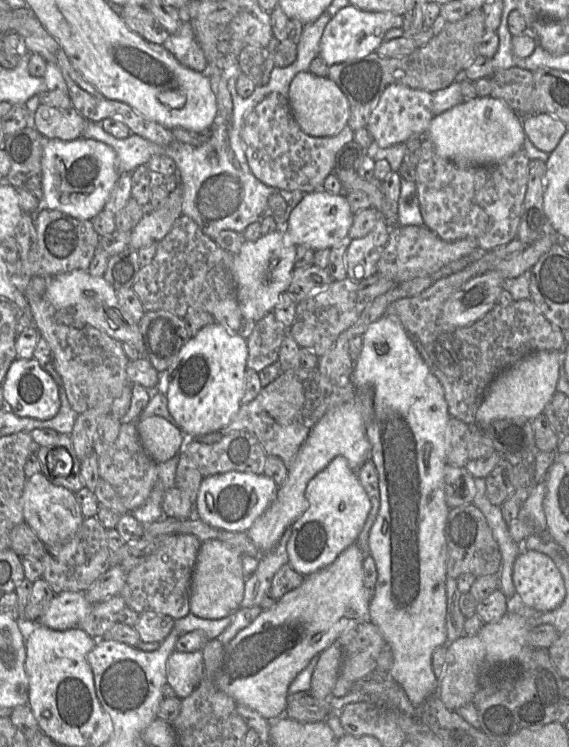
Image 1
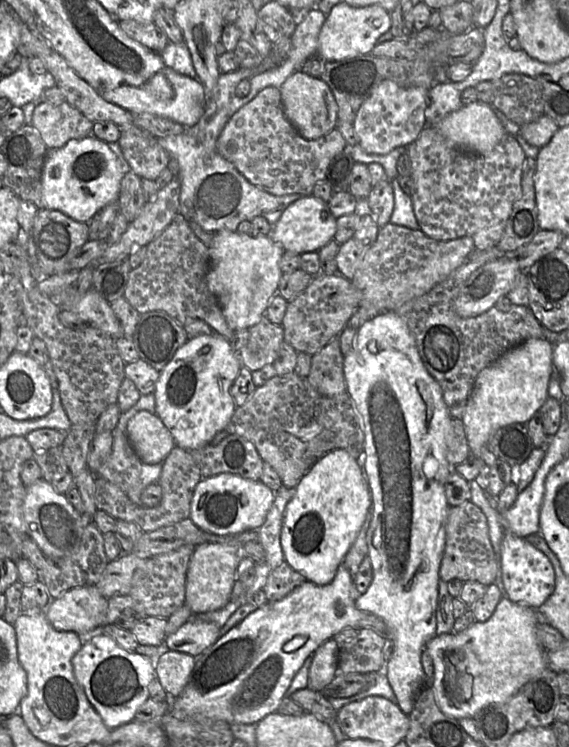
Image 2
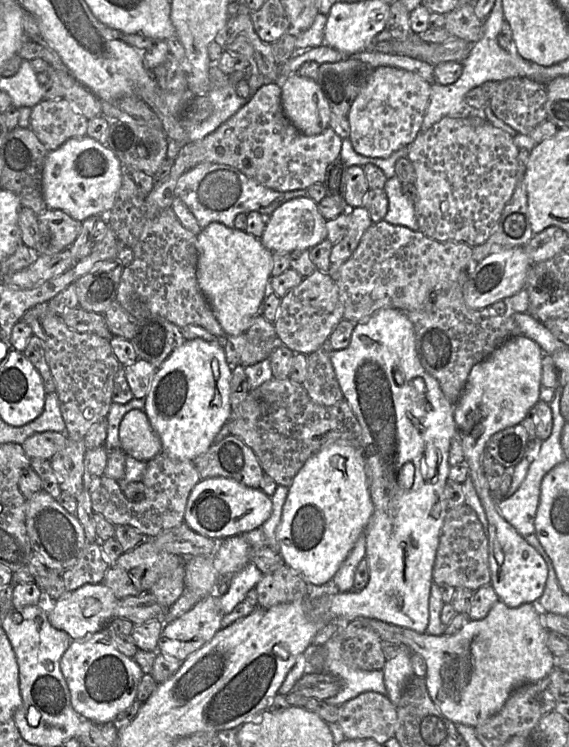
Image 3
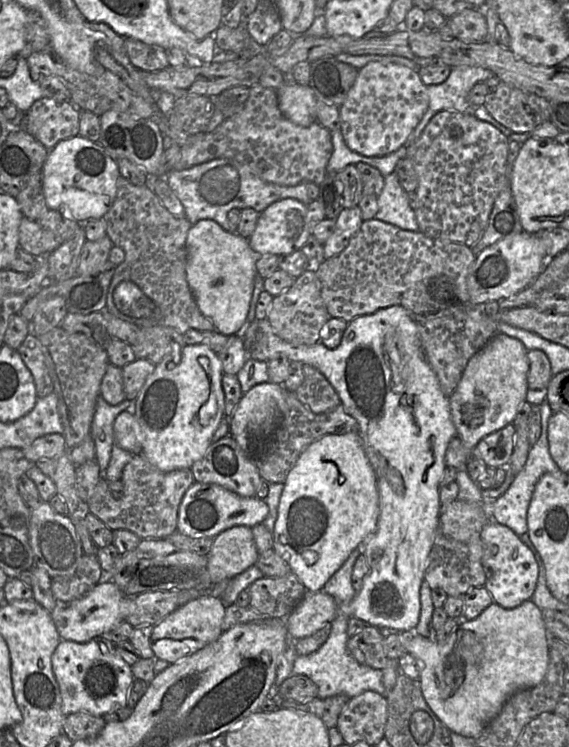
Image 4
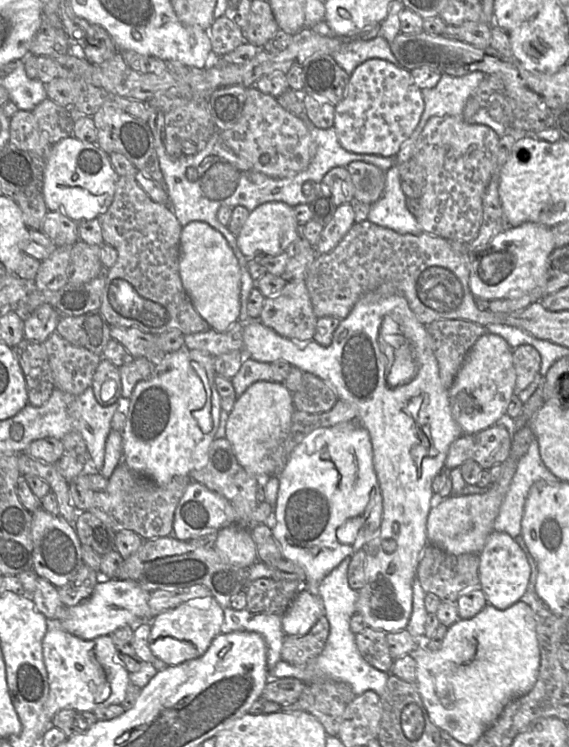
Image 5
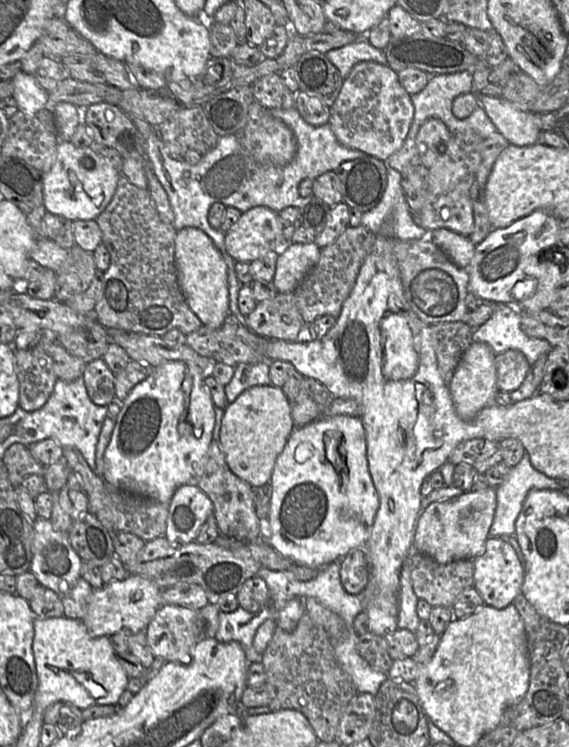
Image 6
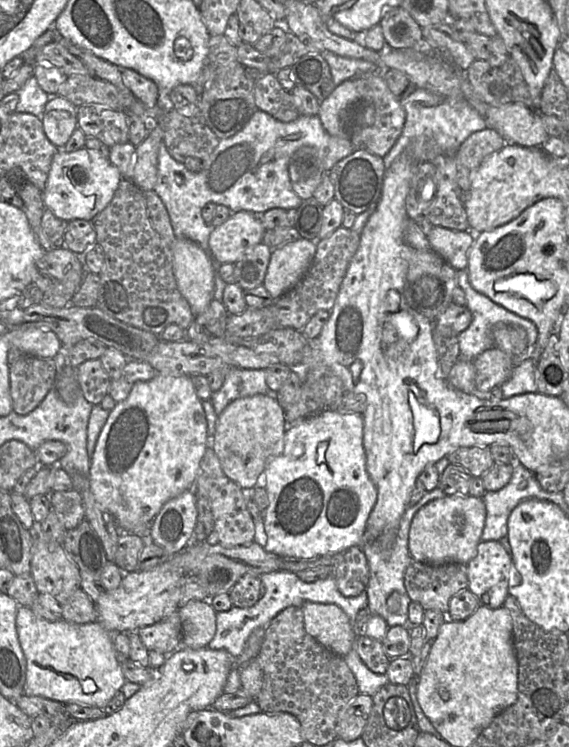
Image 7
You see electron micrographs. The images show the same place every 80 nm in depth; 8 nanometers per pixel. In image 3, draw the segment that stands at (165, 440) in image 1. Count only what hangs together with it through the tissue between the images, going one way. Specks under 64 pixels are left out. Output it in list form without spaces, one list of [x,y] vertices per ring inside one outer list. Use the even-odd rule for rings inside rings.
[[[130,410],[119,426],[120,448],[129,456],[148,462],[162,452],[159,436],[144,410]]]

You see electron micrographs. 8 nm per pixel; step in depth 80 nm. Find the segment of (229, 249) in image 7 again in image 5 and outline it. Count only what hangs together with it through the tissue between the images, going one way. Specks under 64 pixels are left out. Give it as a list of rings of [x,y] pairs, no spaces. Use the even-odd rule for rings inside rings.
[[[284,202],[264,203],[250,212],[242,229],[236,235],[239,250],[247,259],[277,256],[291,251],[291,245],[298,238],[299,223],[293,207]]]

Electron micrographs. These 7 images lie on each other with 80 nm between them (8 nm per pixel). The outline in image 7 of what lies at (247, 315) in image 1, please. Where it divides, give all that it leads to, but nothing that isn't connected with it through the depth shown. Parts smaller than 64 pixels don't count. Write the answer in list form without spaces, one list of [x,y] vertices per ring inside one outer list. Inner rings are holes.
[[[176,238],[173,244],[173,271],[182,296],[196,316],[214,299],[216,262],[198,243]]]

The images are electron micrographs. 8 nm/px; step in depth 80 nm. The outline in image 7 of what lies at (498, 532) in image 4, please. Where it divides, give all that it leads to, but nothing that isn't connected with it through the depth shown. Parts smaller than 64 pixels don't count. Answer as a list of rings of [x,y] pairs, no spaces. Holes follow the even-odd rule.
[[[481,541],[475,557],[467,563],[467,588],[481,605],[502,607],[509,595],[509,580],[515,570],[511,554],[500,541]]]

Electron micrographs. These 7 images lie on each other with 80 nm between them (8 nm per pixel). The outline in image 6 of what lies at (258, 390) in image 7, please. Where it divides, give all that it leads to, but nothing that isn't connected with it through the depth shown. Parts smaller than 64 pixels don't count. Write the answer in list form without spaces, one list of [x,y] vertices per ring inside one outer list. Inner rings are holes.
[[[268,361],[258,363],[242,363],[235,366],[235,372],[231,381],[225,386],[225,394],[228,403],[232,403],[237,397],[250,387],[272,385],[269,377]]]

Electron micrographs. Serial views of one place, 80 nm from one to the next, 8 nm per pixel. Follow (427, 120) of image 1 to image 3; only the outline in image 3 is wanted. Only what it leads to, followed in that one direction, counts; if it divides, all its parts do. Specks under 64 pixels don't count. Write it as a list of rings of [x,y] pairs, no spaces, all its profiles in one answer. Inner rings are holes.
[[[390,66],[374,68],[346,116],[350,125],[348,139],[354,150],[366,157],[388,158],[402,147],[408,147],[421,132],[421,125],[429,102],[430,87],[429,82],[411,71]]]

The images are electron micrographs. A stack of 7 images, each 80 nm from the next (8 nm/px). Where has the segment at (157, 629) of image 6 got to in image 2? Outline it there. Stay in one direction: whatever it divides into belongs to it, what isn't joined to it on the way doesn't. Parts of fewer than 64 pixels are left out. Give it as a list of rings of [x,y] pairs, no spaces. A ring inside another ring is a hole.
[[[189,619],[176,632],[166,635],[164,644],[169,650],[197,657],[218,640],[220,630],[213,622]]]

